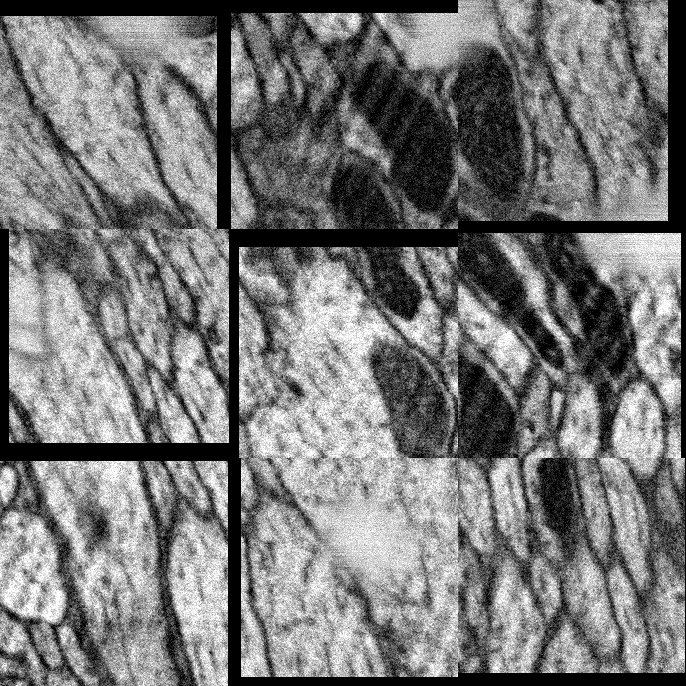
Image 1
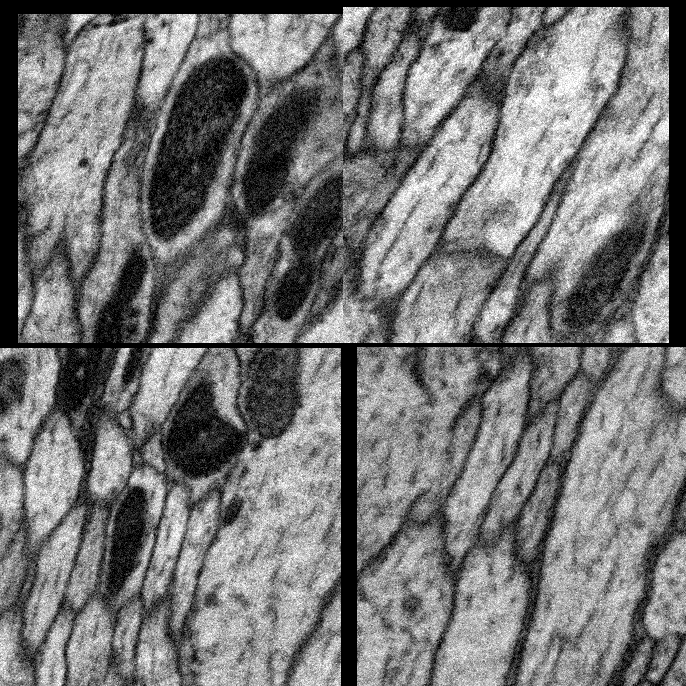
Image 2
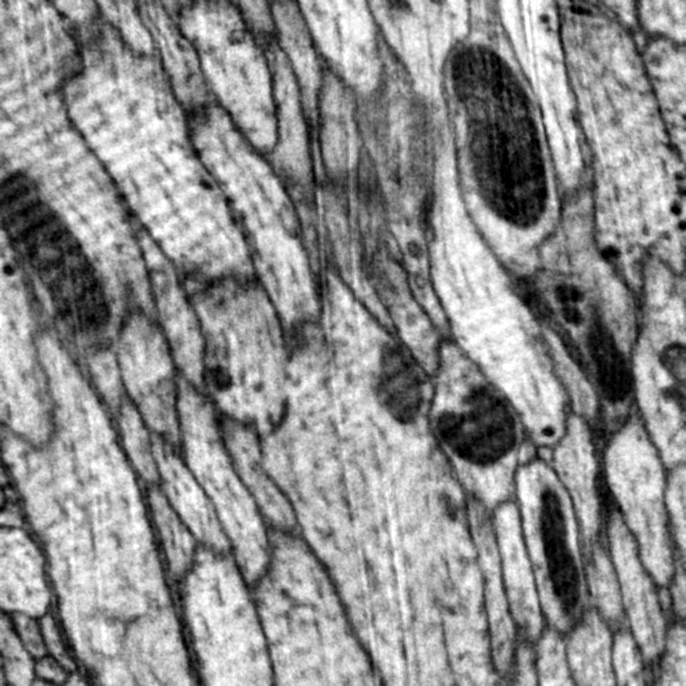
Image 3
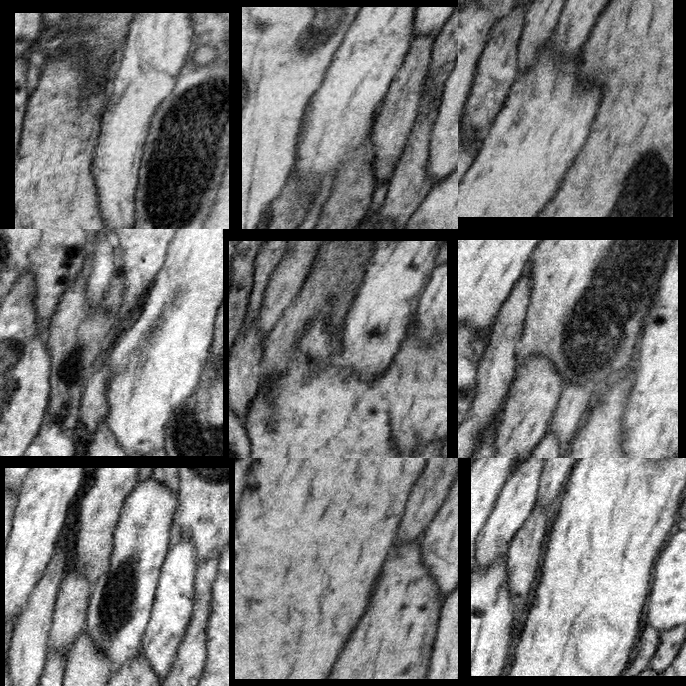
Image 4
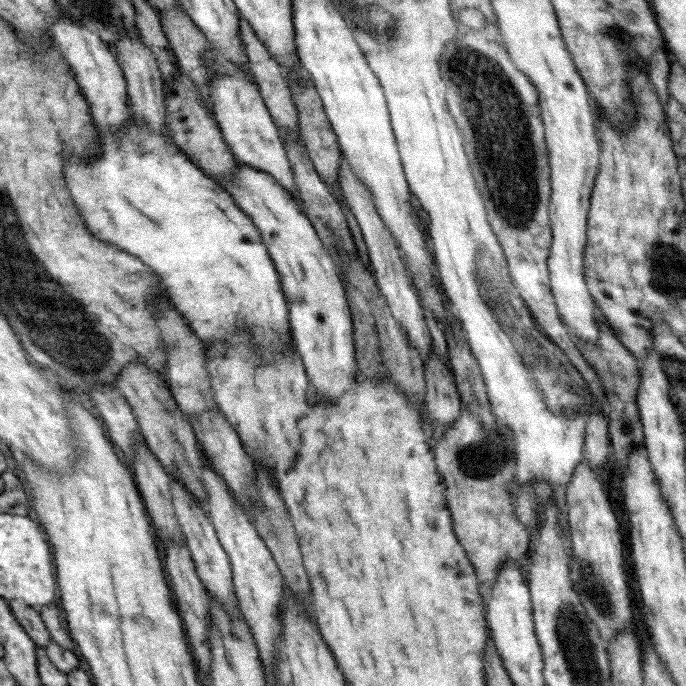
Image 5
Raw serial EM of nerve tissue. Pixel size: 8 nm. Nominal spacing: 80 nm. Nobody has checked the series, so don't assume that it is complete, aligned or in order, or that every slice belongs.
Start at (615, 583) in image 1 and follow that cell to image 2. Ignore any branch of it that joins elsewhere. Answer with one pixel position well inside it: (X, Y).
(51, 671)

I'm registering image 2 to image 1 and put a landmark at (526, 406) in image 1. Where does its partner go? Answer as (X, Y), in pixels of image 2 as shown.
(158, 416)

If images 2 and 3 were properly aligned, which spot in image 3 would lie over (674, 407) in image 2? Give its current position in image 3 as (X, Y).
(26, 418)

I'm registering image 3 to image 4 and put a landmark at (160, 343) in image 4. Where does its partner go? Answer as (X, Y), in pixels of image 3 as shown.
(515, 347)

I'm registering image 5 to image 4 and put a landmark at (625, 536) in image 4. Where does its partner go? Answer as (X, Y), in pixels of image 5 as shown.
(79, 521)

